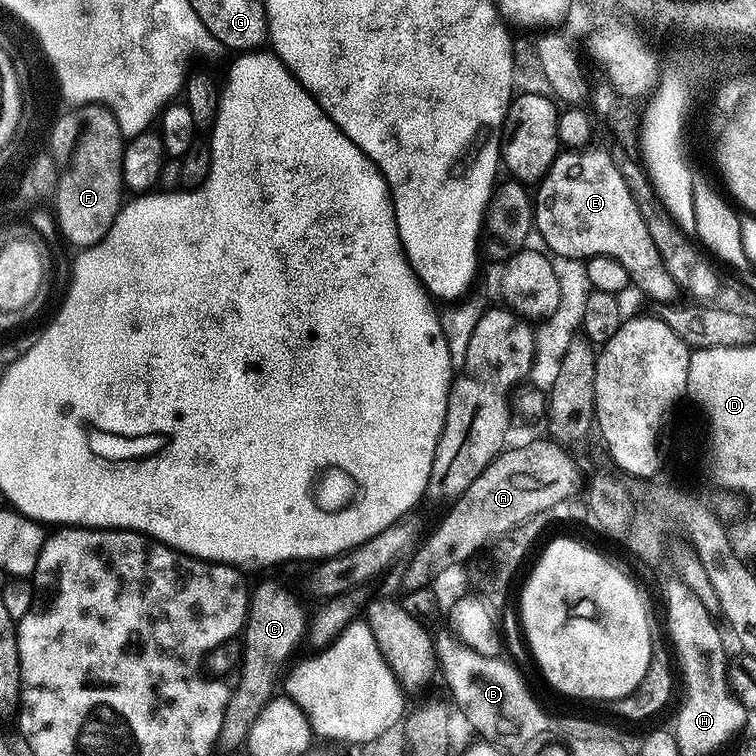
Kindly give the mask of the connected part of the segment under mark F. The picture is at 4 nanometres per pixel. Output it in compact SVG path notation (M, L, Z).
M84 105L81 109L74 110L75 115L61 120L59 128L55 132L55 146L57 156L64 164L64 176L61 177L61 185L58 187L58 198L54 203L54 219L59 225L59 235L70 243L77 244L77 249L89 248L96 244L110 230L114 218L126 200L124 175L122 174L122 158L126 138L122 130L116 132L116 125L107 113L100 112L98 107Z

